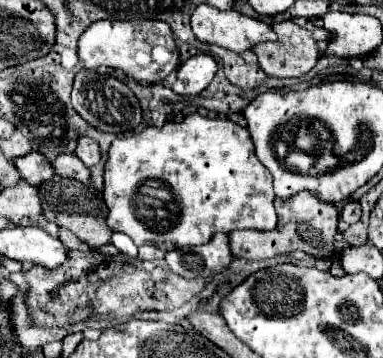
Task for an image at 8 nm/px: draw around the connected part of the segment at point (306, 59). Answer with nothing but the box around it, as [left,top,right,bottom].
[252,18,330,78]

